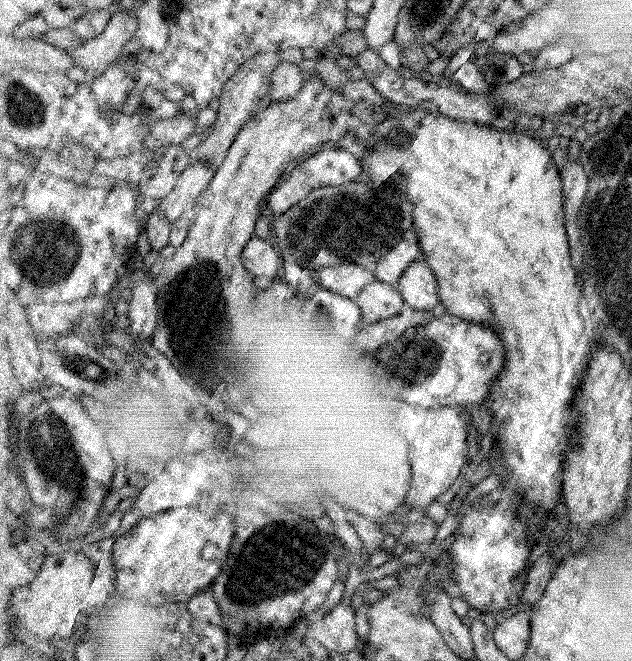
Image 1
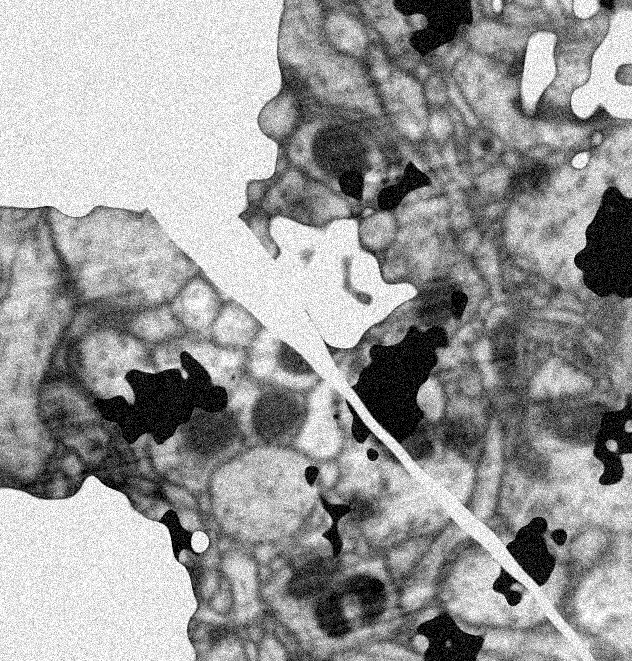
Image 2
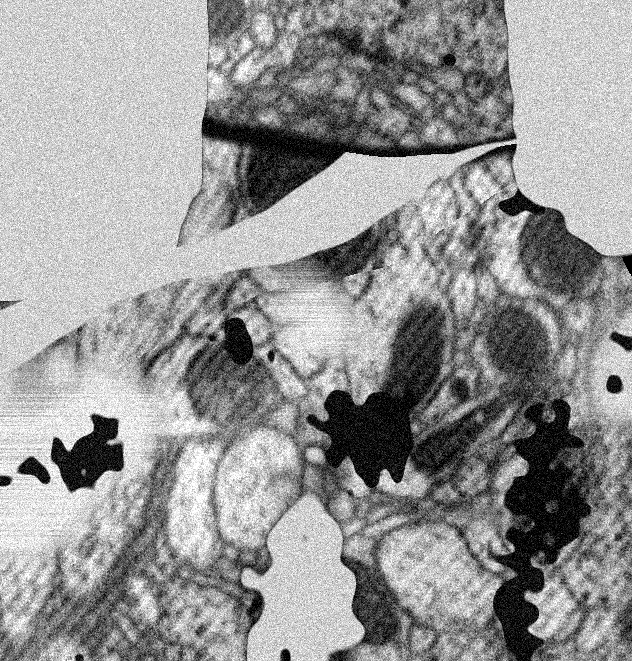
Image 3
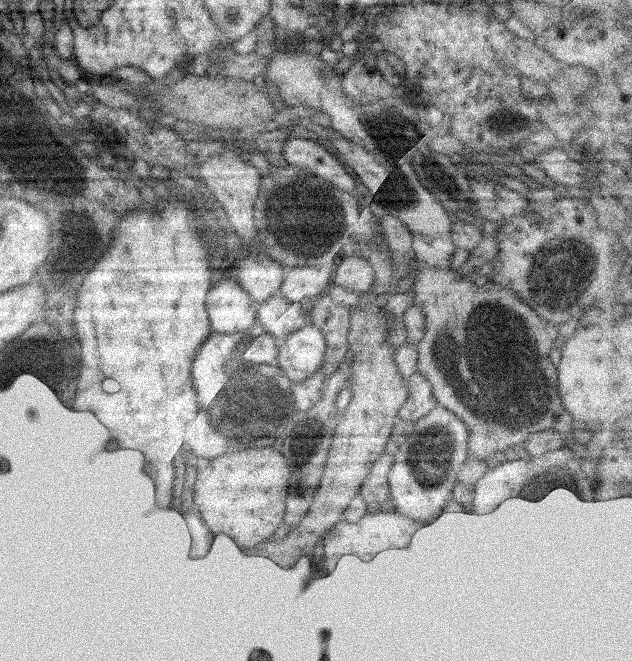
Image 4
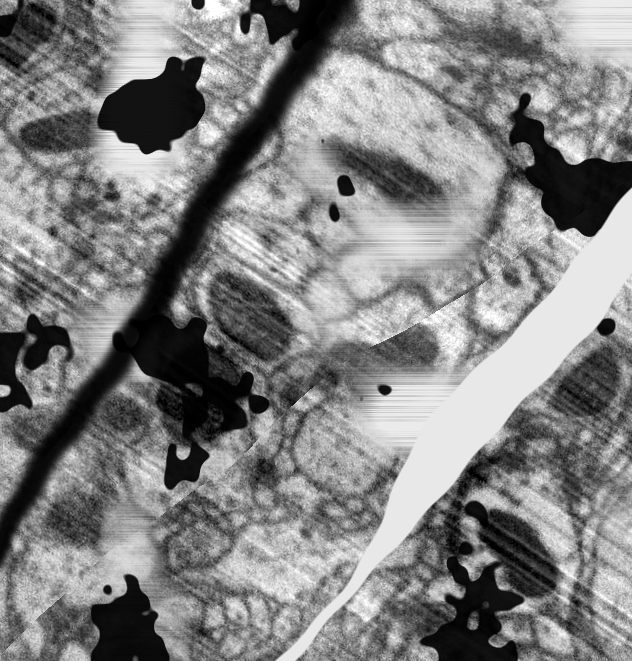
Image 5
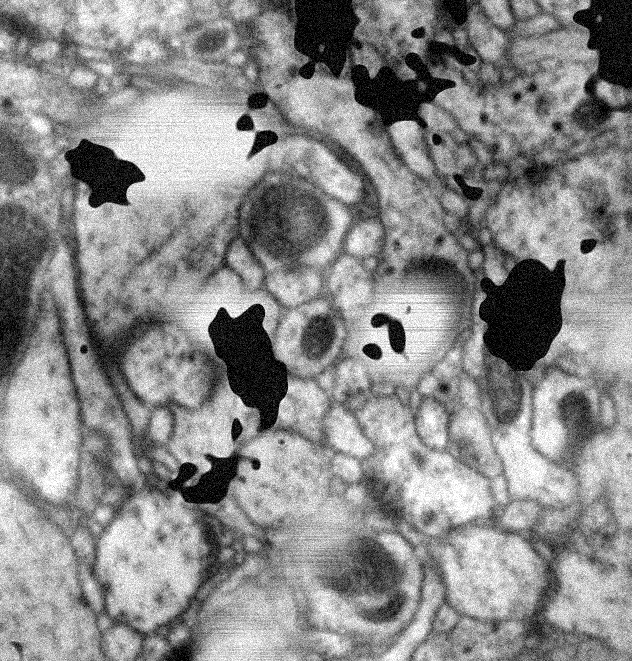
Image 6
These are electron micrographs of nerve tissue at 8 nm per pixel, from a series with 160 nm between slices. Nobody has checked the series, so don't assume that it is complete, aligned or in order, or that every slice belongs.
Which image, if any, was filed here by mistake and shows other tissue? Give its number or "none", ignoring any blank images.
none

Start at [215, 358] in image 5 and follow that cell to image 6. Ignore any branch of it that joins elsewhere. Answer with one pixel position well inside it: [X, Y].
[428, 489]

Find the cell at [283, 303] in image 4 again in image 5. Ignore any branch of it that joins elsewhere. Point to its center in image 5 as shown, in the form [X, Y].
[332, 299]

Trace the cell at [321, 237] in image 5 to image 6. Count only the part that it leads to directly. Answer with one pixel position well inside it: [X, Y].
[238, 258]

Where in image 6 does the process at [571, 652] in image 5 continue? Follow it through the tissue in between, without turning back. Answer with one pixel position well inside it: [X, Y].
[120, 645]

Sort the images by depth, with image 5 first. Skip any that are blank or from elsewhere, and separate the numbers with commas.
5, 2, 6, 1, 3, 4

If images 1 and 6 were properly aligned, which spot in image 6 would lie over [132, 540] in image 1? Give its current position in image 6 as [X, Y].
[508, 553]

